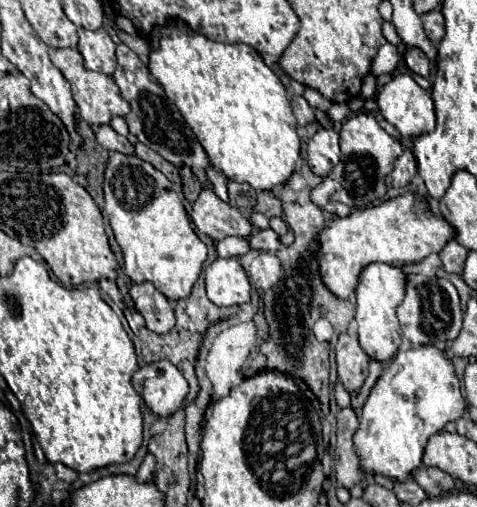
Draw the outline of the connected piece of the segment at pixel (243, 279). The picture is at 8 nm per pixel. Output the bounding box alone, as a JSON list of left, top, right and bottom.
[204,257,250,307]

